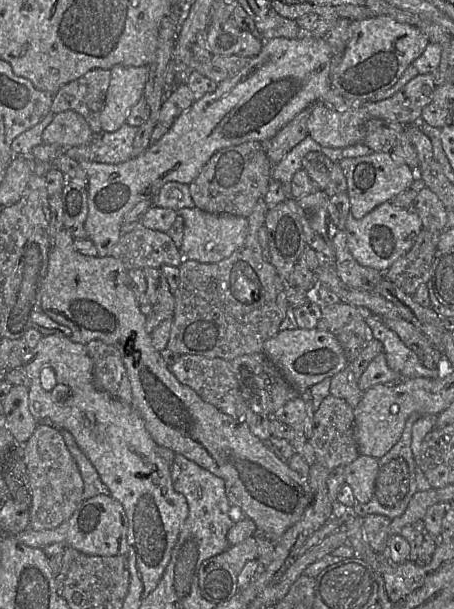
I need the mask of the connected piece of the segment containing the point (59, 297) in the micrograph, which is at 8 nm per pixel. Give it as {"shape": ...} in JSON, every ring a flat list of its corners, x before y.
{"shape":[[61,229,53,239,51,248,49,250,47,273,42,280,40,290,38,291,38,310,44,312,58,324,68,327,70,329,69,339,75,343,86,345,91,340,101,340,106,344,113,345,119,351,127,371,132,393,131,405,143,419,145,428,154,442,158,446,163,446,172,450,175,454,183,455,187,459,195,462,200,467,208,470,215,476,223,479,225,483,226,496,231,504,231,507,234,508,239,515,251,519,255,523,258,533,262,534,266,538,269,538,273,542,277,541,290,527,292,527,301,519,305,509,309,505,311,501,309,480,302,478,297,472,292,470,286,462,283,462,281,459,279,459,263,443,263,441,252,434,248,425,243,420,236,420,233,417,221,412,212,404,205,402,191,387,182,384,175,377,175,375,169,370,166,362,163,360,161,353,154,348,151,334,146,331,145,316,141,312,140,303,126,284,127,271,128,270,124,267,122,262,111,255,104,257,92,257,81,254,74,247,74,238,66,229]]}

